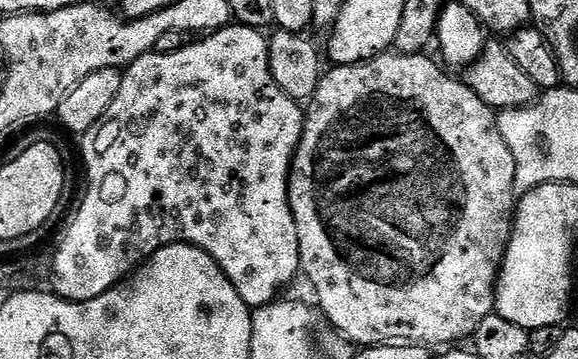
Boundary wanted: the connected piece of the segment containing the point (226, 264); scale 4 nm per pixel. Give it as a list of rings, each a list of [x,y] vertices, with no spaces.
[[[233,23],[193,41],[196,41],[193,45],[192,42],[185,44],[183,49],[173,53],[147,53],[134,64],[127,66],[123,70],[122,87],[118,87],[118,95],[114,95],[114,103],[110,103],[110,111],[106,111],[100,122],[83,134],[88,190],[84,193],[84,202],[81,203],[76,218],[69,223],[68,230],[52,257],[50,285],[56,296],[63,297],[65,301],[89,301],[115,289],[131,277],[149,257],[153,257],[167,245],[193,245],[206,251],[206,255],[216,260],[220,270],[228,276],[230,283],[238,291],[238,295],[242,295],[248,308],[253,311],[277,300],[283,294],[280,292],[295,279],[296,273],[298,277],[301,272],[298,227],[294,223],[294,211],[290,205],[288,176],[292,170],[296,148],[302,139],[305,110],[301,102],[290,99],[290,95],[286,95],[286,91],[282,91],[282,87],[274,83],[268,50],[269,38],[261,30]]]

